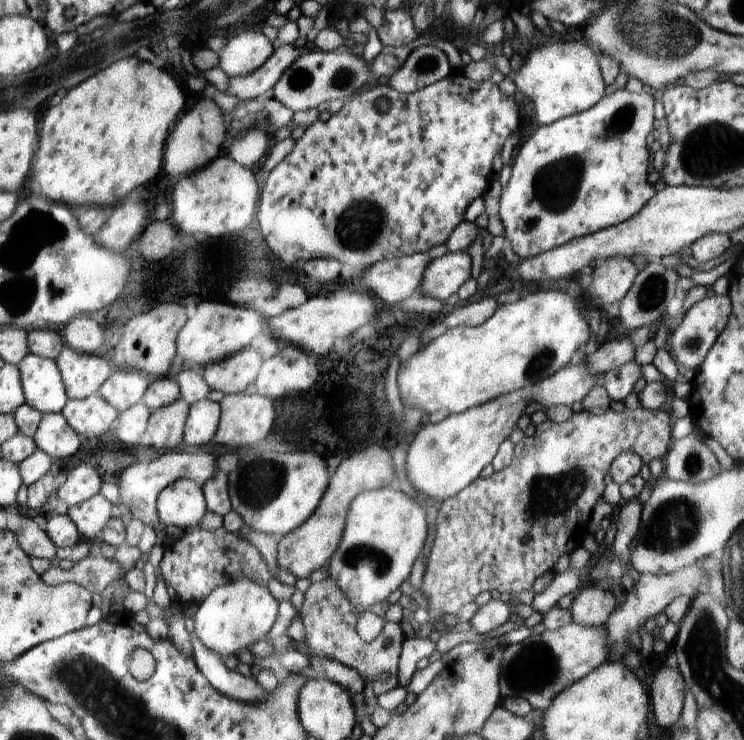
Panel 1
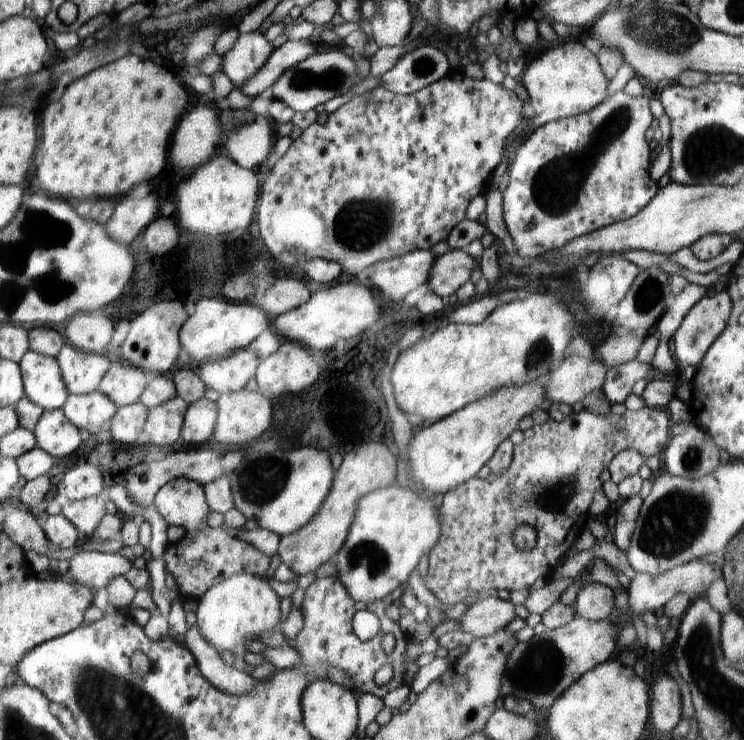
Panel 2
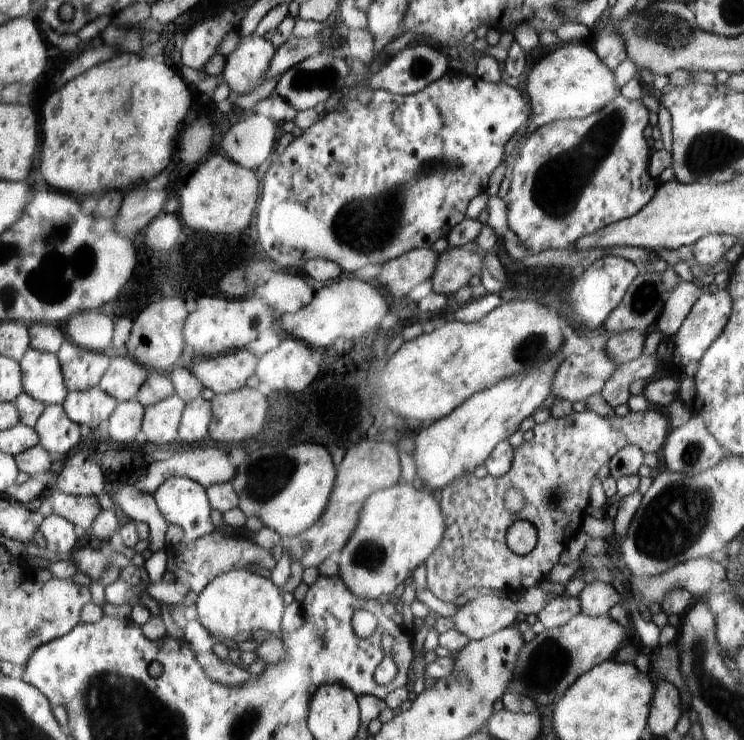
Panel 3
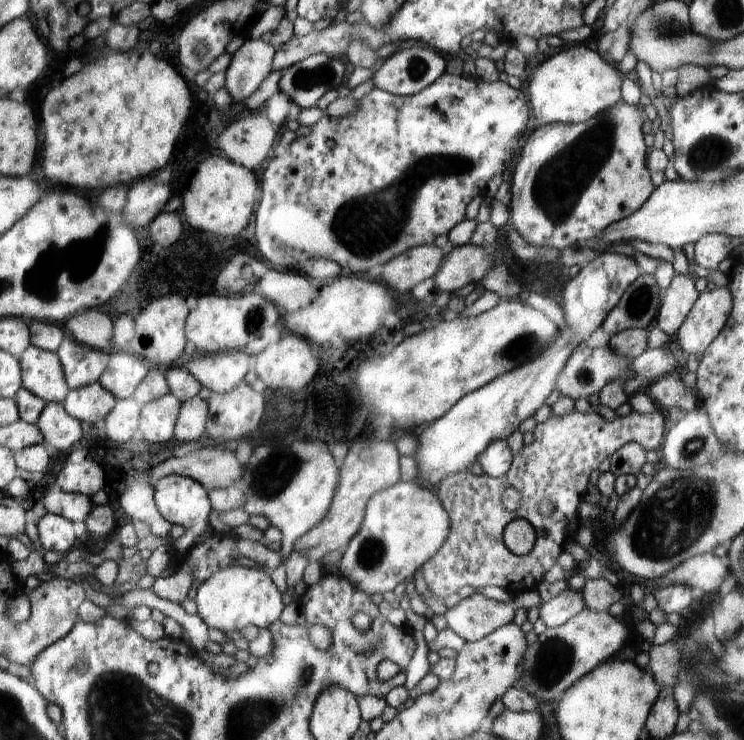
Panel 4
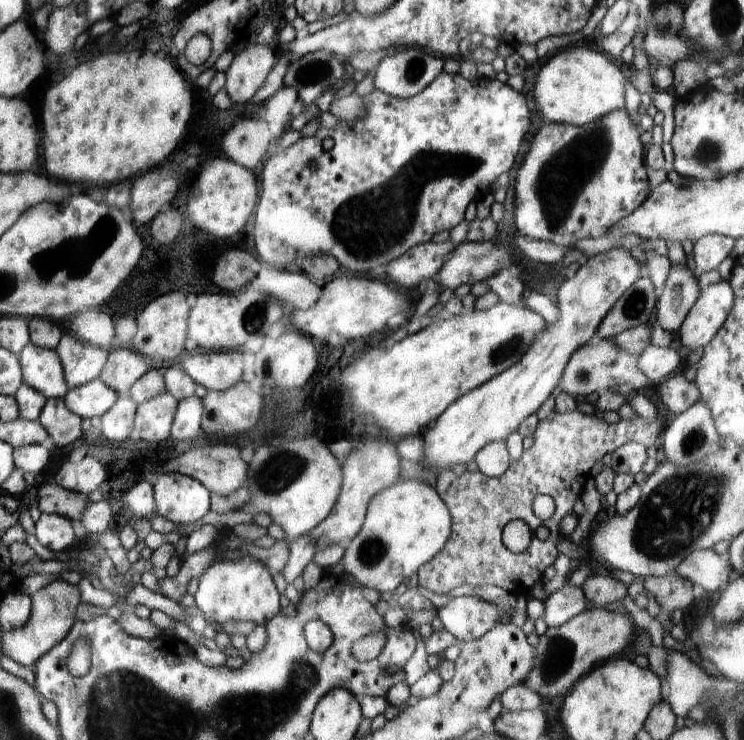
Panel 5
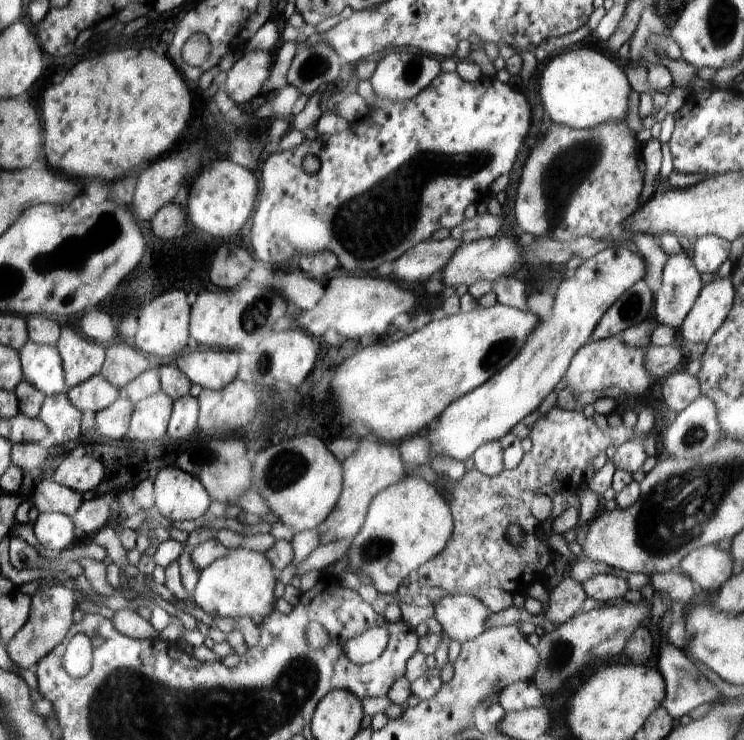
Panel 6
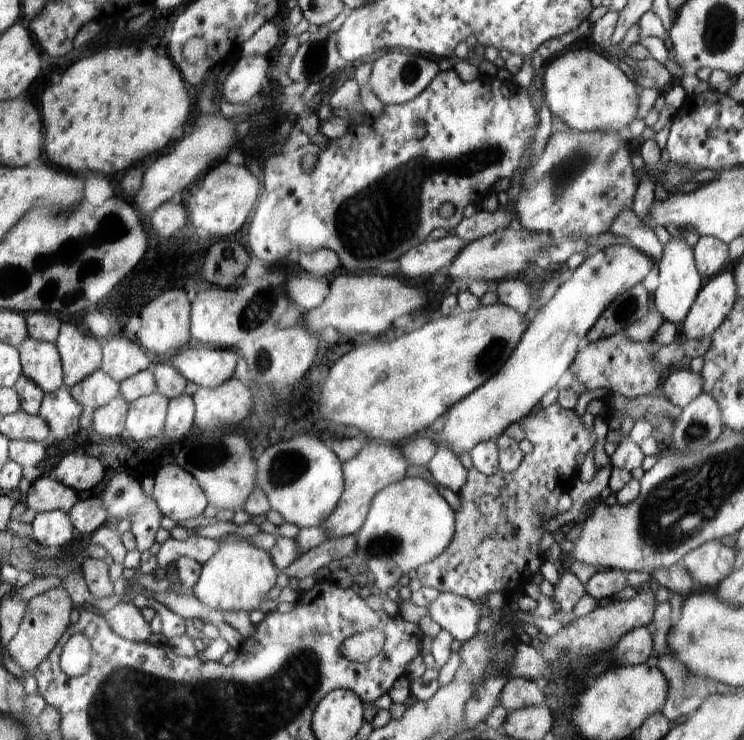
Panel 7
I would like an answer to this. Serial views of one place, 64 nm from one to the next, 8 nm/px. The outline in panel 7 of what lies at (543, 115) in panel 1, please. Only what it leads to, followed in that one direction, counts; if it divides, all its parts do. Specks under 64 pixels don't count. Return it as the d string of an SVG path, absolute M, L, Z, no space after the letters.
M592 50L559 53L547 63L543 82L544 101L552 115L576 132L620 132L638 114L636 84L606 58Z

